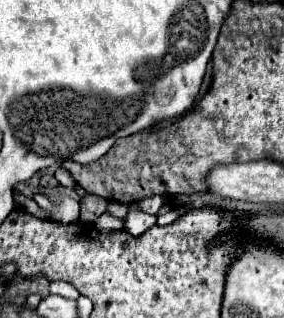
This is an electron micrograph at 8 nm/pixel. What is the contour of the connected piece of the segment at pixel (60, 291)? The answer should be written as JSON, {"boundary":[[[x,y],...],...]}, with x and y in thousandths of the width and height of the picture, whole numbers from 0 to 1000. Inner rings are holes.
{"boundary":[[[187,884],[180,903],[173,903],[173,915],[180,915],[187,928],[236,934],[236,940],[271,940],[271,934],[278,934],[278,915],[271,915],[250,890],[236,890],[236,884]]]}

